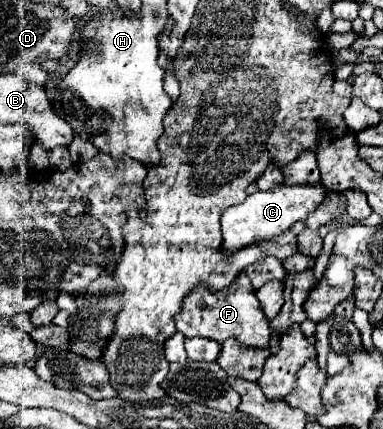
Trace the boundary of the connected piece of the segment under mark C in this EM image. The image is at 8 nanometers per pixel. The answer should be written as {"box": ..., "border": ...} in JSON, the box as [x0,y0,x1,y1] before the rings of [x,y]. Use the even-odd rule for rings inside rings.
{"box":[221,185,325,255],"border":[[[279,185],[271,191],[257,191],[245,199],[241,205],[229,207],[221,215],[221,227],[223,227],[223,255],[233,255],[247,245],[251,245],[257,237],[275,237],[285,233],[293,223],[305,221],[311,211],[317,209],[317,205],[325,199],[323,187],[315,185]]]}

